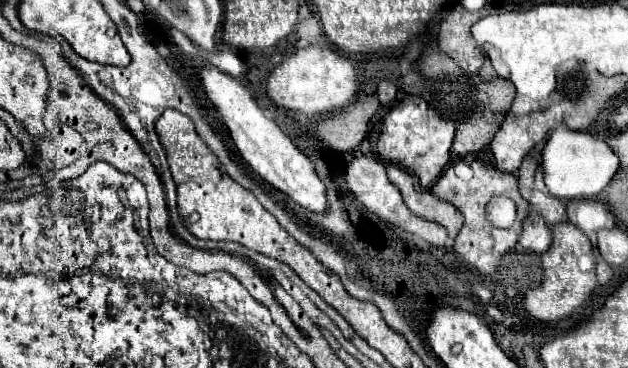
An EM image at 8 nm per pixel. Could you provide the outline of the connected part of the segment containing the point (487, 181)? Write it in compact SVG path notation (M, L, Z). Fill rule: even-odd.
M470 159L470 167L474 171L472 179L470 181L460 181L456 175L454 175L454 169L448 167L440 179L430 187L432 195L436 195L438 199L444 199L448 203L452 203L462 215L464 215L464 225L458 233L458 237L454 239L454 251L458 255L464 257L466 263L470 263L472 267L476 267L482 275L494 275L502 257L512 251L516 247L516 241L518 241L518 235L522 231L522 221L528 217L530 213L530 205L522 199L522 195L518 193L518 179L516 175L510 175L510 173L502 173L502 171L496 171L494 167L490 165L484 165L482 161L478 159ZM492 197L508 197L516 203L516 221L510 229L496 229L492 227L486 217L484 217L484 207L488 205L488 201Z

